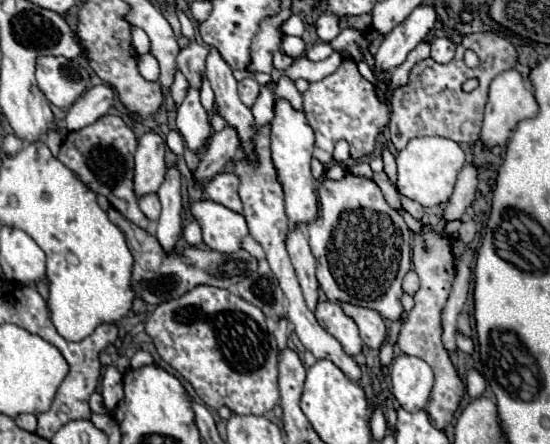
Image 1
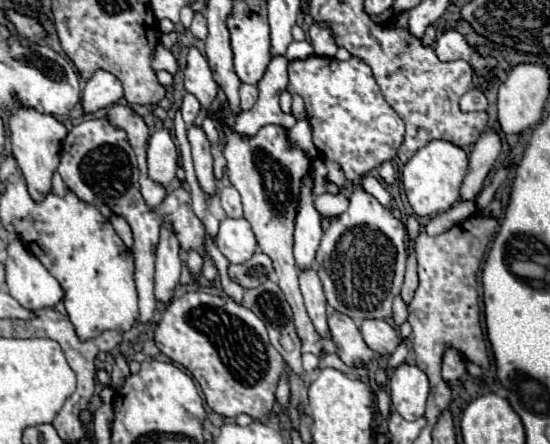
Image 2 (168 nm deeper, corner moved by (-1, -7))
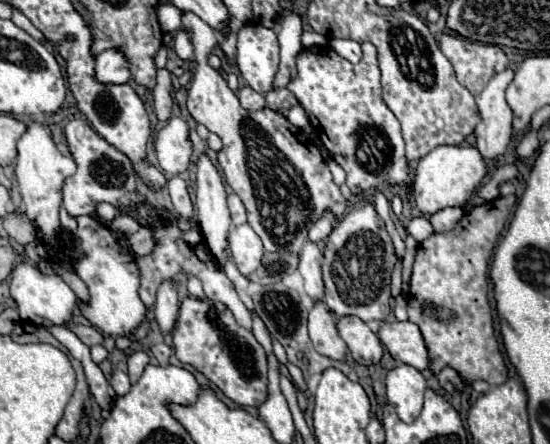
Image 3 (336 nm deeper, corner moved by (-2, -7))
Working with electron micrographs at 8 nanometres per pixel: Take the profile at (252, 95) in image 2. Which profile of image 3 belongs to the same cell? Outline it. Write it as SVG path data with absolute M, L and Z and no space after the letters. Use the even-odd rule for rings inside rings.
M243 86L237 96L239 96L239 102L241 102L241 106L245 110L261 110L261 108L265 108L265 96L251 90L249 86Z

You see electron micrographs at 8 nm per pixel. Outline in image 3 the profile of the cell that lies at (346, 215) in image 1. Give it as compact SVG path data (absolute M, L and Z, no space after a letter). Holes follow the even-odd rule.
M371 202L349 210L333 228L325 244L323 282L325 304L337 316L359 316L363 322L385 320L391 312L391 272L399 262L385 222Z

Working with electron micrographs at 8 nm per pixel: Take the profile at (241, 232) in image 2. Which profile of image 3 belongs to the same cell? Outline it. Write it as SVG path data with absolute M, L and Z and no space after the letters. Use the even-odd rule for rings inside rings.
M249 224L233 226L233 230L229 230L229 238L227 240L229 240L231 258L235 260L239 272L243 276L255 272L257 266L261 264L263 244L261 244L259 236L253 232L253 228Z

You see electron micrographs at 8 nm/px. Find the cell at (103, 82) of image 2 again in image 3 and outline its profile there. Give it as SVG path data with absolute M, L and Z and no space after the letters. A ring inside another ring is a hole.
M105 50L95 58L95 80L99 84L127 84L129 82L129 68L117 50Z

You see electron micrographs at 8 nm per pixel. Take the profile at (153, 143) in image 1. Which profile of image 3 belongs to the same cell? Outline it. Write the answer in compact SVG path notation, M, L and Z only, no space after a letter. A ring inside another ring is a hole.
M177 116L169 118L167 124L157 132L155 152L165 174L173 176L187 170L191 158L191 142L187 132L187 124Z

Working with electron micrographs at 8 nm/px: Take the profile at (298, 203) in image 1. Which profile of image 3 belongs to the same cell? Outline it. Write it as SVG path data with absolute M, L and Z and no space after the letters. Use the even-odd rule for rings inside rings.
M305 242L299 254L299 272L305 280L305 292L313 300L321 300L323 296L323 280L321 280L321 260L323 252L315 242Z

